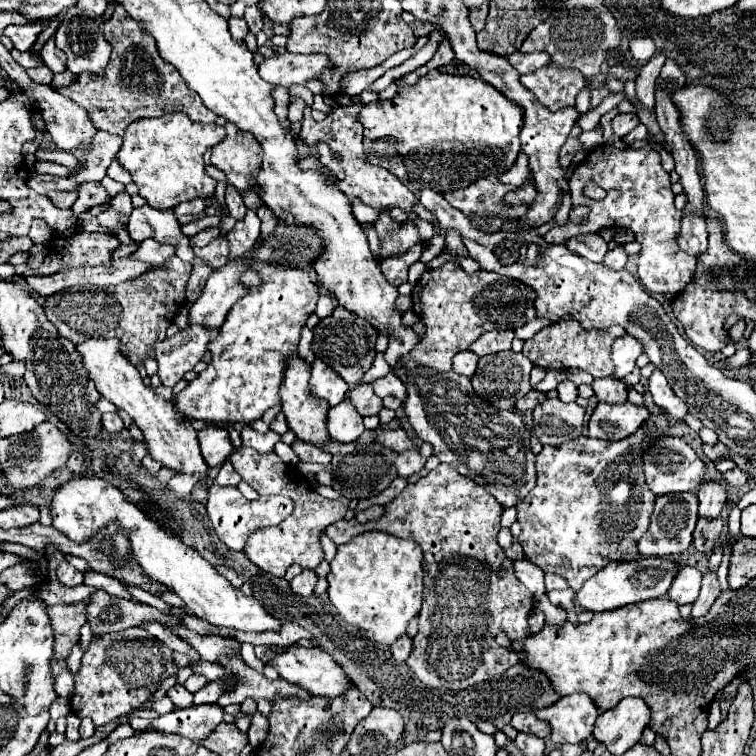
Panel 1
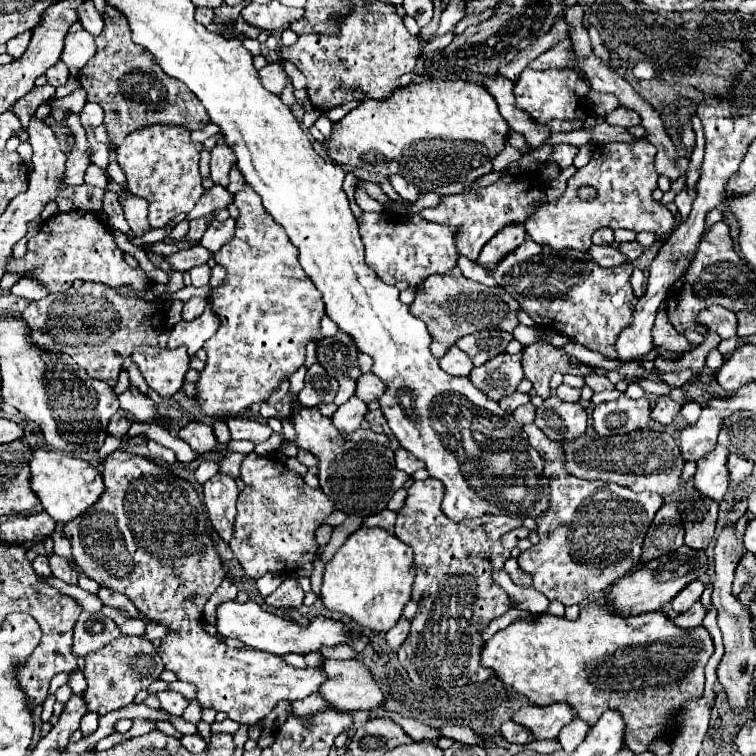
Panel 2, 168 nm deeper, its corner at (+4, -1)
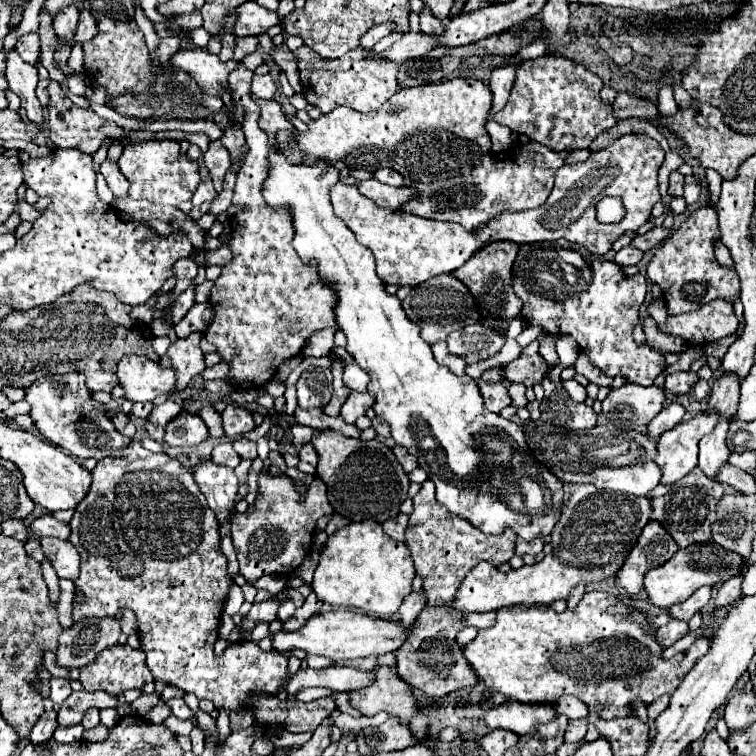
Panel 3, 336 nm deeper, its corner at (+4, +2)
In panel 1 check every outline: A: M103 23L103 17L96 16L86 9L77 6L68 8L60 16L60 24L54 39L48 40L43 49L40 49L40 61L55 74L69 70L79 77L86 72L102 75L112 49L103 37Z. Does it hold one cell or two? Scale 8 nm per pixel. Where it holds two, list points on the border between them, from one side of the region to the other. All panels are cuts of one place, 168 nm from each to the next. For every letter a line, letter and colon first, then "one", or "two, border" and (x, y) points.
A: two, border (54, 39), (54, 44), (66, 56), (65, 67), (67, 69)

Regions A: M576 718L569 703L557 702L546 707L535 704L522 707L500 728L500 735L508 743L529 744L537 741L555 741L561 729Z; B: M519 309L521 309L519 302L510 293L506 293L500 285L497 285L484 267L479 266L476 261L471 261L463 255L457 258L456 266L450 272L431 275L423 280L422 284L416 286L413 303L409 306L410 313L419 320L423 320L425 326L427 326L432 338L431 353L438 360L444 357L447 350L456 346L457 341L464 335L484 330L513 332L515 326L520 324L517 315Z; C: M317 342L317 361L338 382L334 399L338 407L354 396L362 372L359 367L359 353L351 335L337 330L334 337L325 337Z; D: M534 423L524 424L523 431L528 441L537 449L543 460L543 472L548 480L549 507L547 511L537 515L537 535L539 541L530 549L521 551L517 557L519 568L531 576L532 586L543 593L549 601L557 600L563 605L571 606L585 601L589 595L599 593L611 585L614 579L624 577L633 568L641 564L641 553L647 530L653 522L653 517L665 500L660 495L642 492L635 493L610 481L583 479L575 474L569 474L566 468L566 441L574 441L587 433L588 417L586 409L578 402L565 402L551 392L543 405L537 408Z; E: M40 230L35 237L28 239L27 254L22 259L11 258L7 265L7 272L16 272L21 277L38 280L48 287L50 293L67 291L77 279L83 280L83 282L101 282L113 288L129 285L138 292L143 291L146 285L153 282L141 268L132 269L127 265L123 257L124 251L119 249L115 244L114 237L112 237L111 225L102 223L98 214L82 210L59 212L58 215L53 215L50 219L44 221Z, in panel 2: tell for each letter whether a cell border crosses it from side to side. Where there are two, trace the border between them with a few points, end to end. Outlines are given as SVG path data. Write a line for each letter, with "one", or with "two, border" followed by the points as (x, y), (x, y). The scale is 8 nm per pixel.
A: two, border (511, 720), (526, 727), (536, 739)
B: two, border (455, 266), (468, 278), (488, 286), (499, 287)
C: one
D: two, border (533, 424), (549, 438), (563, 442)
E: one

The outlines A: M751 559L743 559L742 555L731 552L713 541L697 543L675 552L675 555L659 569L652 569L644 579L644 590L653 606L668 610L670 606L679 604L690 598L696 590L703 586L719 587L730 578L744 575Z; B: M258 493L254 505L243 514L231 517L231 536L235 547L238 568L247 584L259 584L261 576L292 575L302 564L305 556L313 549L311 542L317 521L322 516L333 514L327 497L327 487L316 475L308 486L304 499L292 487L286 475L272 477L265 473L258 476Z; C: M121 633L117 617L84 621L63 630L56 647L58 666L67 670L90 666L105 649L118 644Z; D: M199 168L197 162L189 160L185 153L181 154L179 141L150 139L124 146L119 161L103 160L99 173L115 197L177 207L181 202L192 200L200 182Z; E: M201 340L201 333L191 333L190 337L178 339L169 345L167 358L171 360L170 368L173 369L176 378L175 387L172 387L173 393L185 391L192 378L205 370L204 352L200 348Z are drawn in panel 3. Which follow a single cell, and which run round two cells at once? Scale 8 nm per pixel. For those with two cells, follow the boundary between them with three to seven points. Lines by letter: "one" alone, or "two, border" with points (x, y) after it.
A: one
B: one
C: one
D: two, border (118, 161), (118, 167), (128, 182), (128, 196)
E: one

